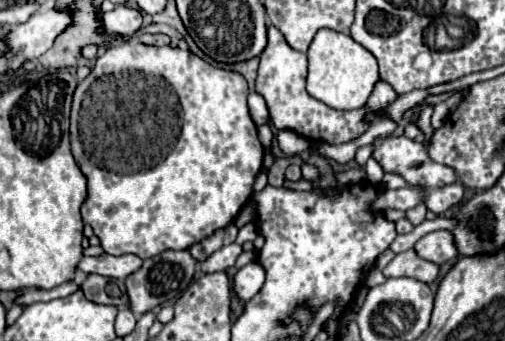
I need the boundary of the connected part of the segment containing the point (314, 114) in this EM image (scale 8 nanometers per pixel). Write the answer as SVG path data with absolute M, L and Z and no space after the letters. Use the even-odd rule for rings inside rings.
M268 25L268 45L260 55L256 91L266 99L270 119L272 119L276 129L290 129L290 131L294 131L302 137L308 137L310 141L326 141L326 143L338 145L338 143L344 143L344 141L350 141L350 139L358 137L360 133L364 133L368 129L368 125L362 121L366 111L370 111L370 109L380 111L390 101L396 99L394 89L388 83L378 81L378 85L374 87L368 103L362 109L356 109L356 111L332 109L332 107L324 105L322 101L312 99L306 93L306 87L304 87L306 85L306 67L308 67L306 55L300 53L300 51L294 51L286 43L282 33L274 25Z

